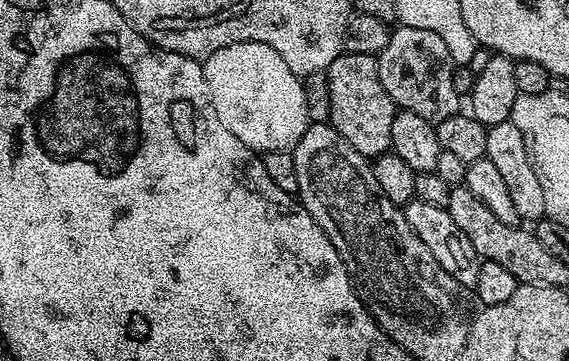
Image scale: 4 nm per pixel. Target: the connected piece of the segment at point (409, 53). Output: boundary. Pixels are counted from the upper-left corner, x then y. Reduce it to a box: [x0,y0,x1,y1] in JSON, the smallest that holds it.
[376,26,462,125]

